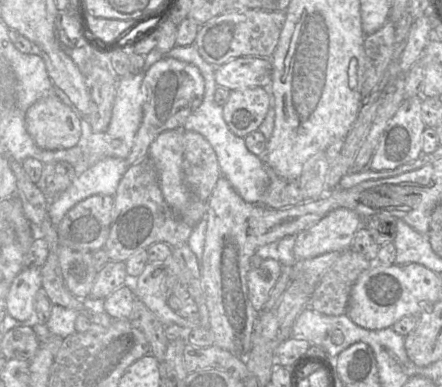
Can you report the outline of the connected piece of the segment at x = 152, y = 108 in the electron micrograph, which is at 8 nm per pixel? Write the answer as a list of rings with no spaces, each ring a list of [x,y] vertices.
[[[164,57],[150,66],[140,85],[143,117],[126,161],[134,165],[149,157],[149,148],[162,132],[182,129],[186,119],[200,106],[204,95],[204,78],[190,63]]]

